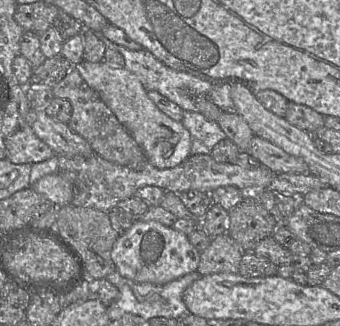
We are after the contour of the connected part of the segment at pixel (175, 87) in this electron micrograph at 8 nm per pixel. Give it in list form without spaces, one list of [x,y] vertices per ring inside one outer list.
[[[101,32],[96,36],[105,44],[106,48],[117,50],[125,60],[125,68],[134,73],[147,91],[156,91],[171,102],[182,108],[183,111],[198,112],[195,97],[207,97],[212,84],[189,73],[174,70],[156,59],[148,50],[130,50],[107,39]]]

